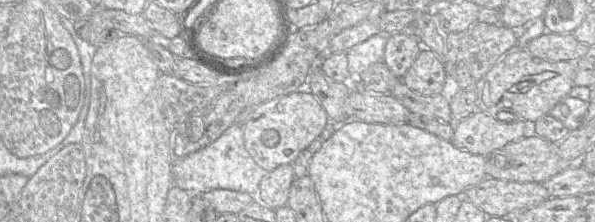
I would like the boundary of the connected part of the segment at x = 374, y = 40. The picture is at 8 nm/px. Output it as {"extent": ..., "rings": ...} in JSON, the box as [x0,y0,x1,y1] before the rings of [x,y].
{"extent":[346,34,388,77],"rings":[[[385,34],[374,35],[346,52],[351,77],[367,67],[383,61],[388,36]]]}

